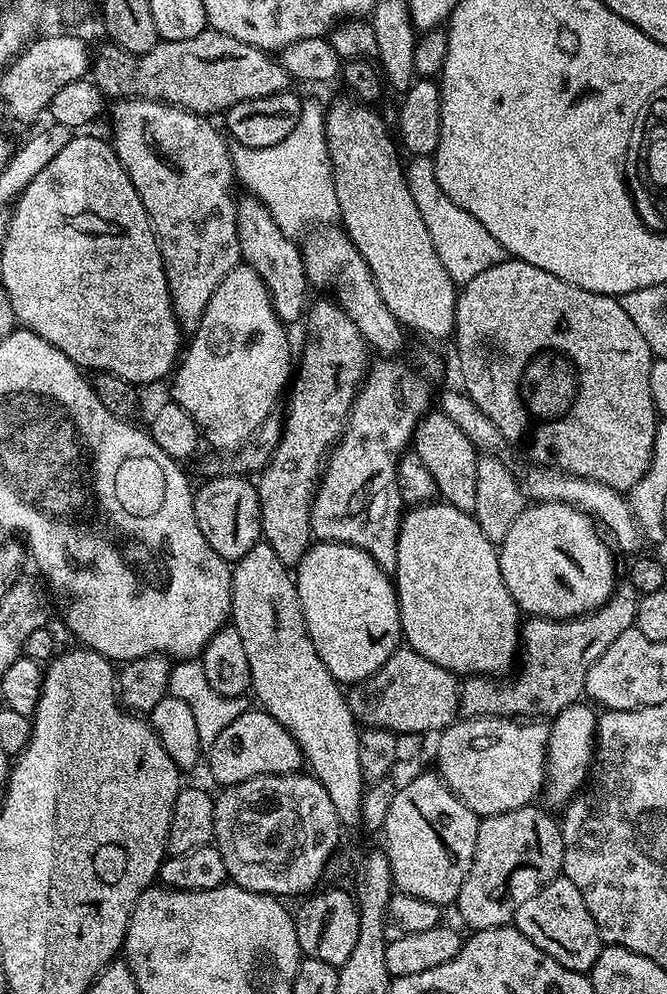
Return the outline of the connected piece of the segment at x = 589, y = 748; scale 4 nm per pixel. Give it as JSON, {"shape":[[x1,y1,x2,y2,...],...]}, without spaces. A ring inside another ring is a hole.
{"shape":[[584,702,566,706,551,721,548,730,548,759,546,761,546,783,542,789,543,795,557,806,563,806,585,787,589,771,592,767,592,757,596,751,597,713,587,708]]}

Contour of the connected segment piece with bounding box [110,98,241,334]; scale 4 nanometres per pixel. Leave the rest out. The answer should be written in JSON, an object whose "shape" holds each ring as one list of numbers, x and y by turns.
{"shape":[[120,98,113,104,116,105,113,108,111,105,110,116,112,112,112,132,116,135,116,140,114,139,116,157,122,162,122,166,126,170,126,174,130,178,130,182,146,210,148,221,152,223,152,229,158,242,158,250,162,254,166,282,172,295,172,309,176,315,176,321,180,323,180,331,184,334,195,334,202,322,202,314,206,314,206,302,210,302,210,294,214,294,214,290,218,290,218,282,222,282,222,278,226,278,226,274,230,274,230,270,234,270,236,265,241,263,238,226,236,225,237,197,235,195,232,196,234,169,232,167,229,141,219,127,216,129,208,121,211,119,207,115,198,112,188,112,185,108,175,108,172,104,162,104,159,100,145,100,143,98]]}

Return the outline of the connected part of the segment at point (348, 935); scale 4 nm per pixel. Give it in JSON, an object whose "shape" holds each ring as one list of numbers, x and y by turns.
{"shape":[[328,888,325,892,319,892,301,899,300,909,295,909,298,946,304,956,330,962,330,966,339,970,353,953,354,944,358,939,359,910,356,897,351,891,343,892,340,888]]}

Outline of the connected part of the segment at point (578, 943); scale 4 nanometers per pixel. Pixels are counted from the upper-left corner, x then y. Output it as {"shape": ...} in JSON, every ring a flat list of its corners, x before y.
{"shape":[[563,874,551,880,538,894,526,898,522,906,518,906,514,927,538,950,550,954,554,962,566,966,575,972,591,973,594,962,598,962,598,954,602,947,602,941,598,934,598,926,586,910,586,902,582,899,582,894,578,891,578,886,570,882]]}

